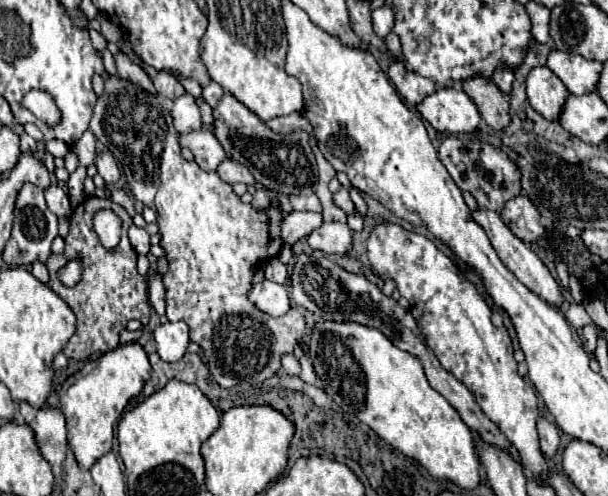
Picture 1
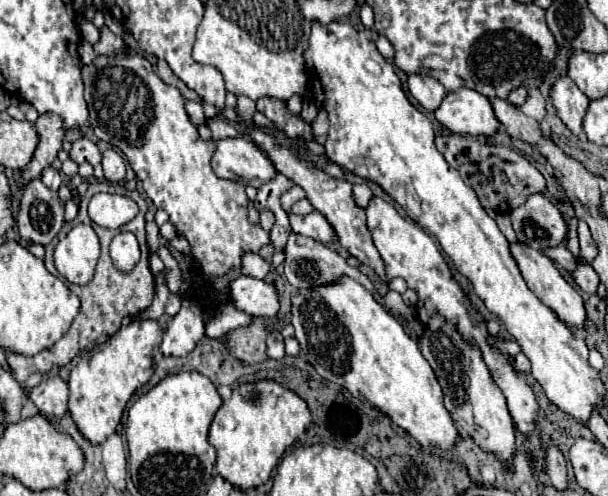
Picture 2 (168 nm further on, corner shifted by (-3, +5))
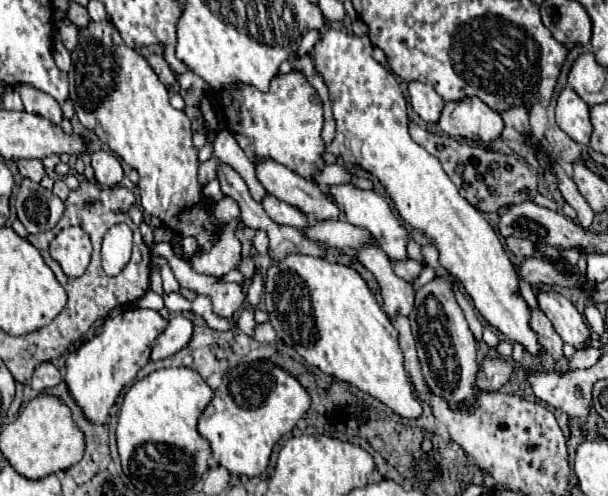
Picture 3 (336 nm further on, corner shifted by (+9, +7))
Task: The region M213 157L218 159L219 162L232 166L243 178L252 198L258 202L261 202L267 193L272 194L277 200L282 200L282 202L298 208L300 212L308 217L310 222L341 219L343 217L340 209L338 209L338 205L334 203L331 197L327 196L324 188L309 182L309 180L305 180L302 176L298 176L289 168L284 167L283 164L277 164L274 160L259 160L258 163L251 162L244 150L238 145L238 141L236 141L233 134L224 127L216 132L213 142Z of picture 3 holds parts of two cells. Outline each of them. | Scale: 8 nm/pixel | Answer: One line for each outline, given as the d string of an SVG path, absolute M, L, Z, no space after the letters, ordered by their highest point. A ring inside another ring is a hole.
M224 127L216 132L213 142L213 157L219 162L232 166L243 178L252 198L258 202L262 201L267 193L261 182L257 180L255 163L249 160L233 134Z
M259 160L258 163L255 163L255 167L257 180L264 186L266 193L272 194L277 200L282 200L294 208L298 208L308 217L308 221L341 219L343 217L338 205L334 203L331 197L327 196L324 188L298 176L289 168L284 167L283 164L277 164L274 160Z

